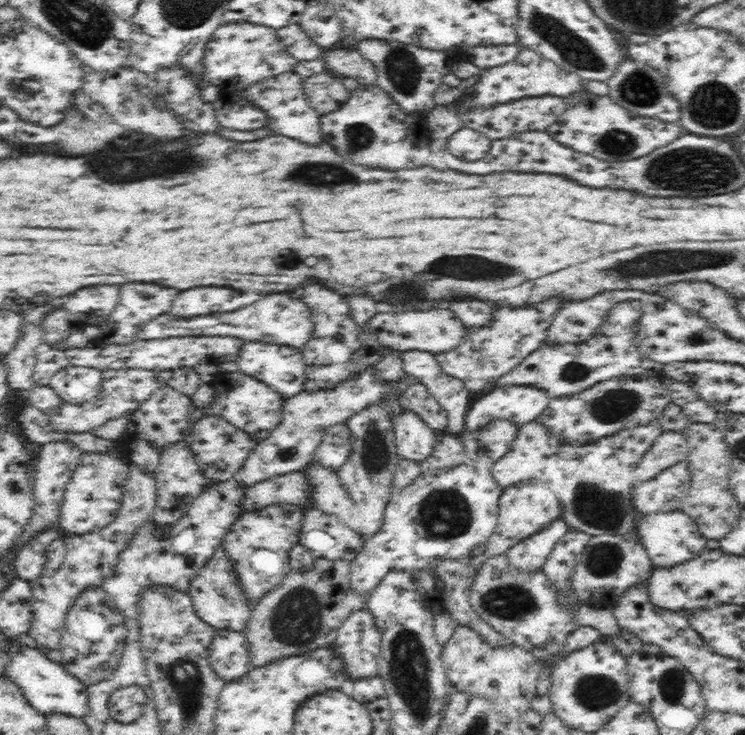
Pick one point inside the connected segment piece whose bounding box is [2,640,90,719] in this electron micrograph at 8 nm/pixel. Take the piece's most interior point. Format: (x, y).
(50, 688)

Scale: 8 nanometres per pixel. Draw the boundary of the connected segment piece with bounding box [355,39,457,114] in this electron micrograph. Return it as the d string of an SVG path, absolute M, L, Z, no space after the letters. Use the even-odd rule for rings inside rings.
M360 40L355 44L355 49L374 66L378 68L378 80L376 84L396 100L396 104L407 114L427 114L436 106L434 98L441 100L444 93L442 76L448 74L450 64L444 64L446 60L457 58L448 58L446 52L436 52L436 50L422 50L410 44L398 44L398 42L382 42L382 40ZM442 92L442 94L440 94Z

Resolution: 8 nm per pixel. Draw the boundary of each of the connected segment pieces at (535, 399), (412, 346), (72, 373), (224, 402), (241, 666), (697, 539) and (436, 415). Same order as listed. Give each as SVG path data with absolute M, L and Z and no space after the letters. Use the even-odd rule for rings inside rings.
M528 386L494 388L488 396L470 404L465 416L465 429L476 432L492 420L511 420L514 424L534 421L548 406L550 397L545 390Z
M426 310L426 312L402 312L402 314L376 314L370 324L368 332L378 338L380 345L394 351L418 351L420 354L430 352L440 354L458 348L458 344L466 338L464 324L452 316L448 310Z
M62 368L49 380L49 387L60 396L62 401L70 404L82 404L94 401L100 394L103 384L101 370L94 368Z
M240 371L218 372L211 385L215 388L215 395L209 408L206 408L207 414L222 417L226 422L246 430L252 438L258 438L258 441L264 440L278 426L284 398L261 380Z
M217 629L215 632L207 657L224 683L244 676L252 668L248 645L243 631Z
M681 509L676 510L676 512L670 510L669 512L644 514L642 518L644 520L637 522L636 538L647 549L651 561L656 566L672 567L672 564L684 563L696 558L698 552L706 548L706 538L698 532L698 526L694 524L694 519L682 512Z
M425 385L409 388L400 396L399 405L415 412L437 434L446 431L447 412Z

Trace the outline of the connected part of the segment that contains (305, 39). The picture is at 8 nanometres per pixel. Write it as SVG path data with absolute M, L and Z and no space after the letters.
M298 24L276 29L276 32L278 32L278 38L284 42L286 50L296 60L316 60L324 55L318 42L312 42L313 39Z

